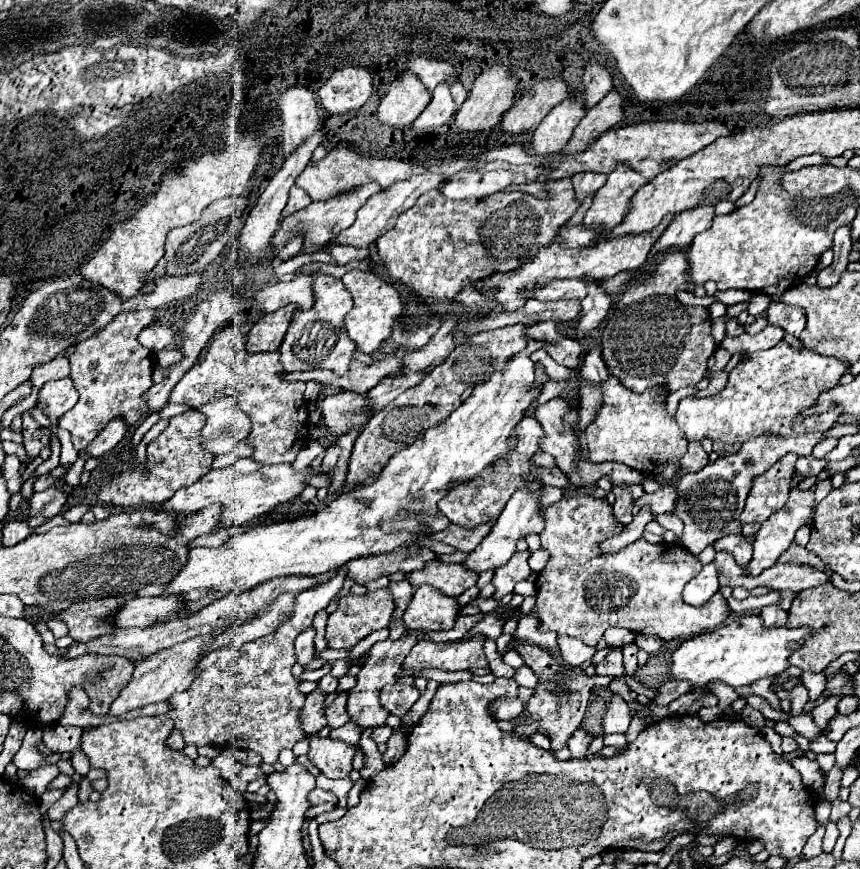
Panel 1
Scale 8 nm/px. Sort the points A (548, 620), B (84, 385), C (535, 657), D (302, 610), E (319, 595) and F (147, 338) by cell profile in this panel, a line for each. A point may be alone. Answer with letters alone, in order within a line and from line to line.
A
B
C
D E
F

